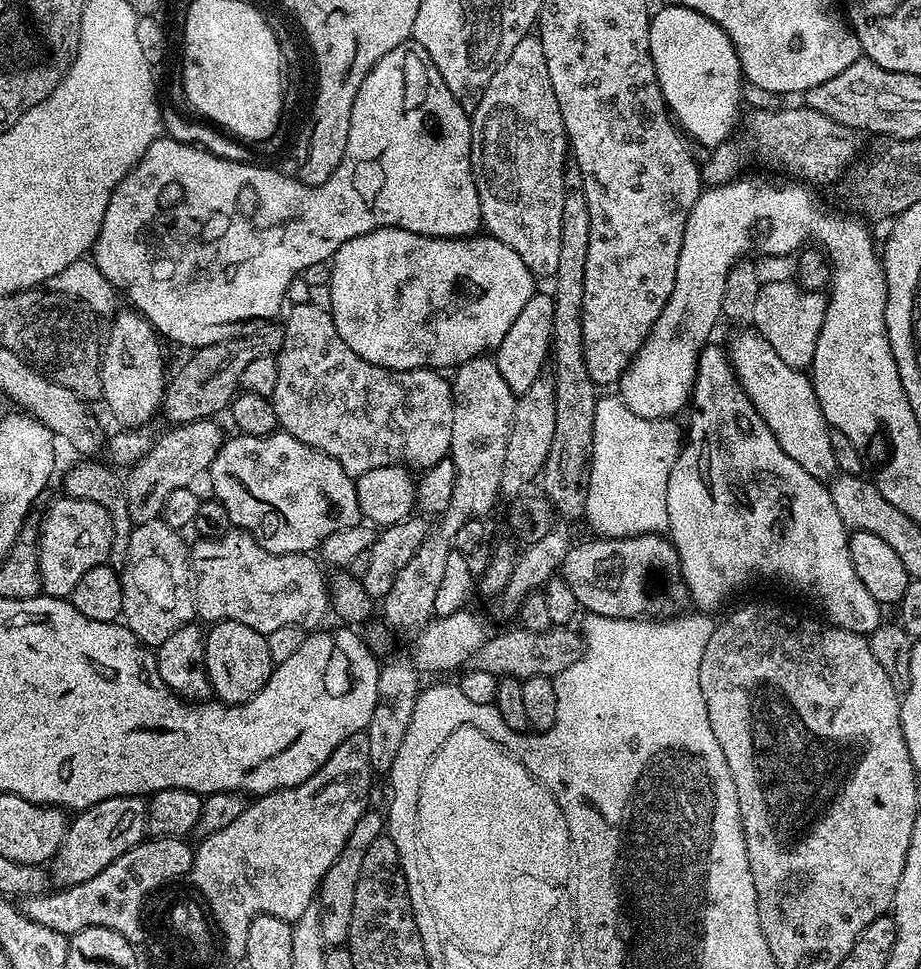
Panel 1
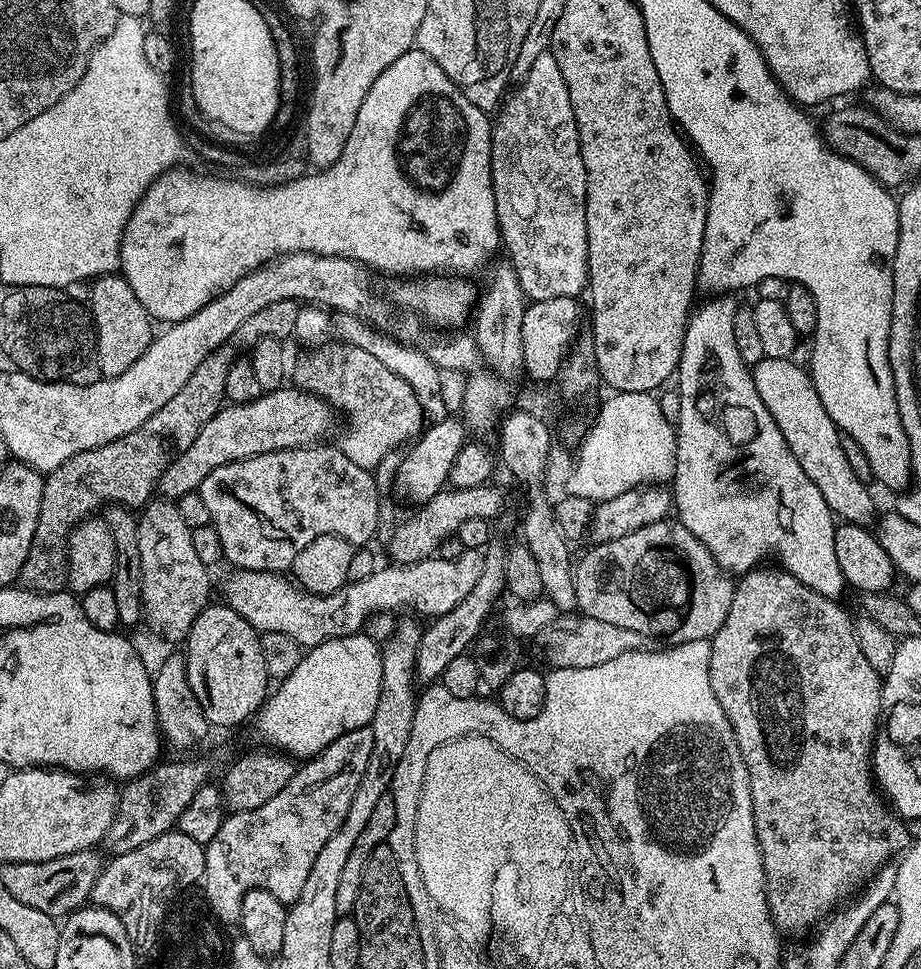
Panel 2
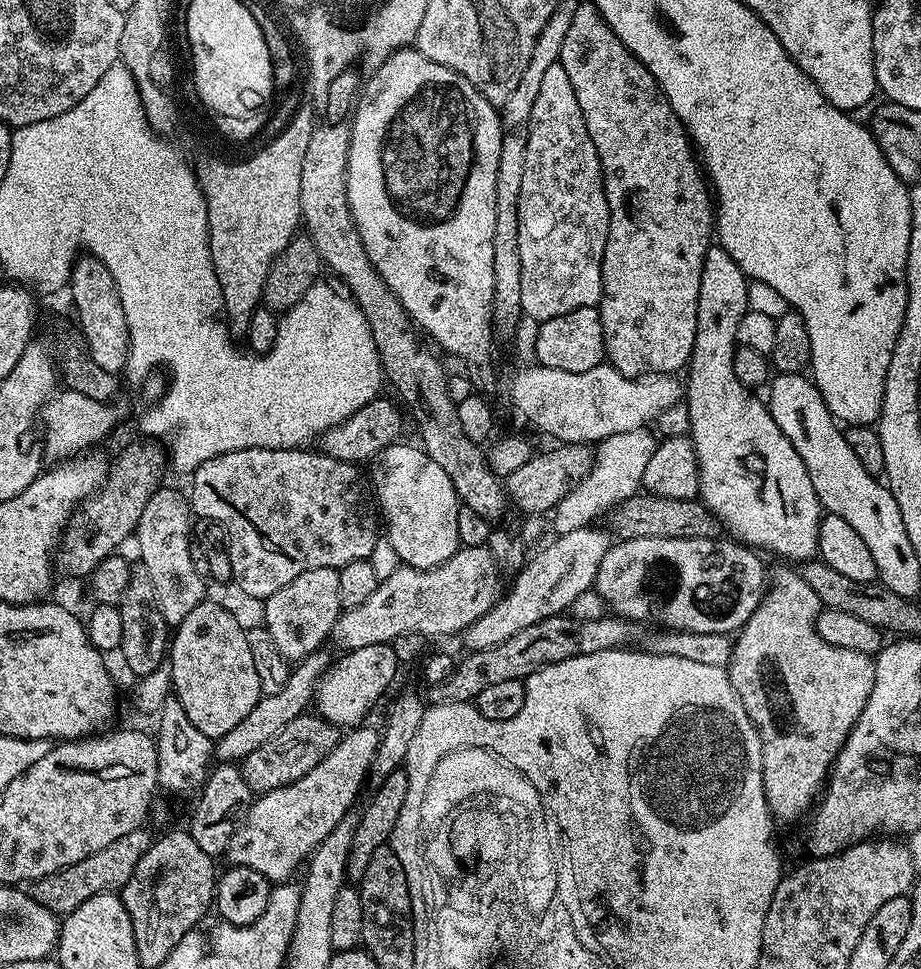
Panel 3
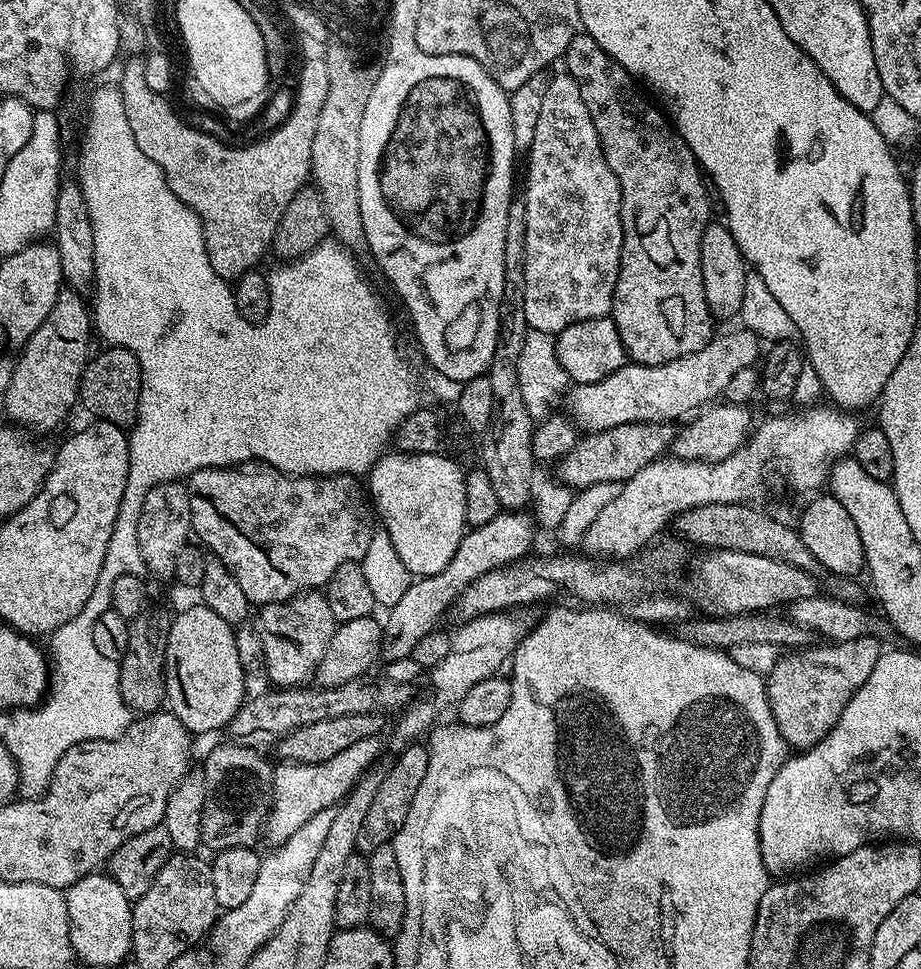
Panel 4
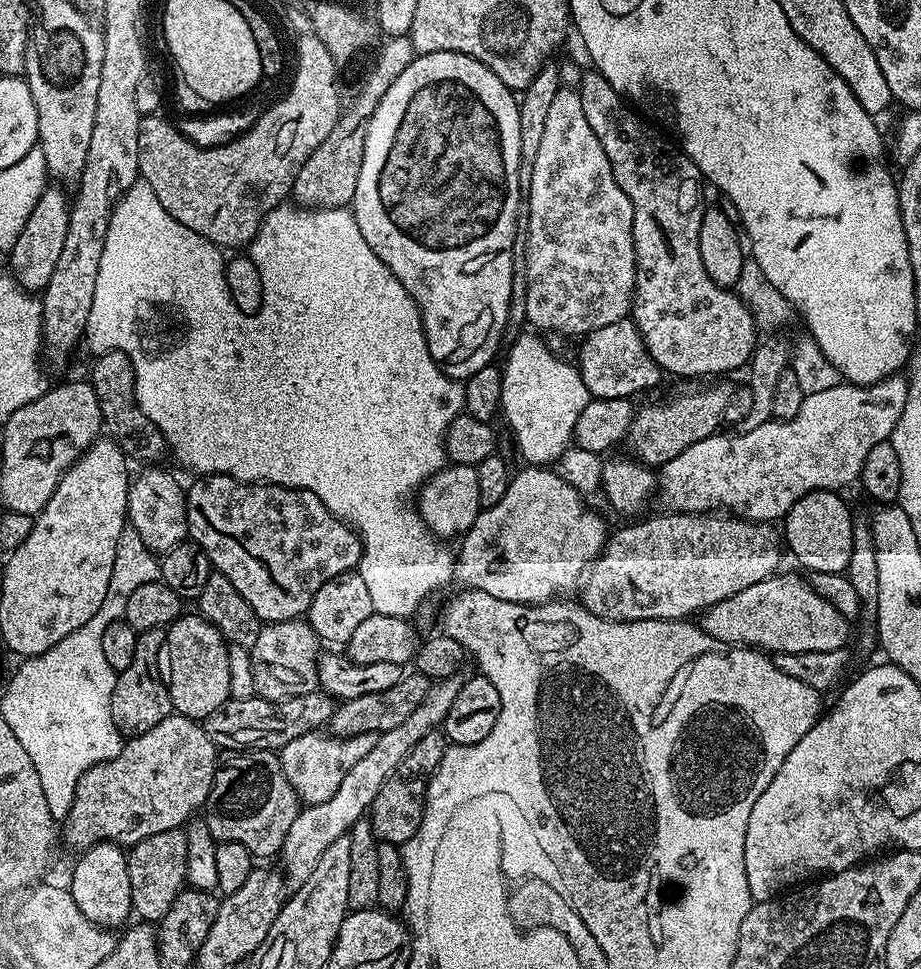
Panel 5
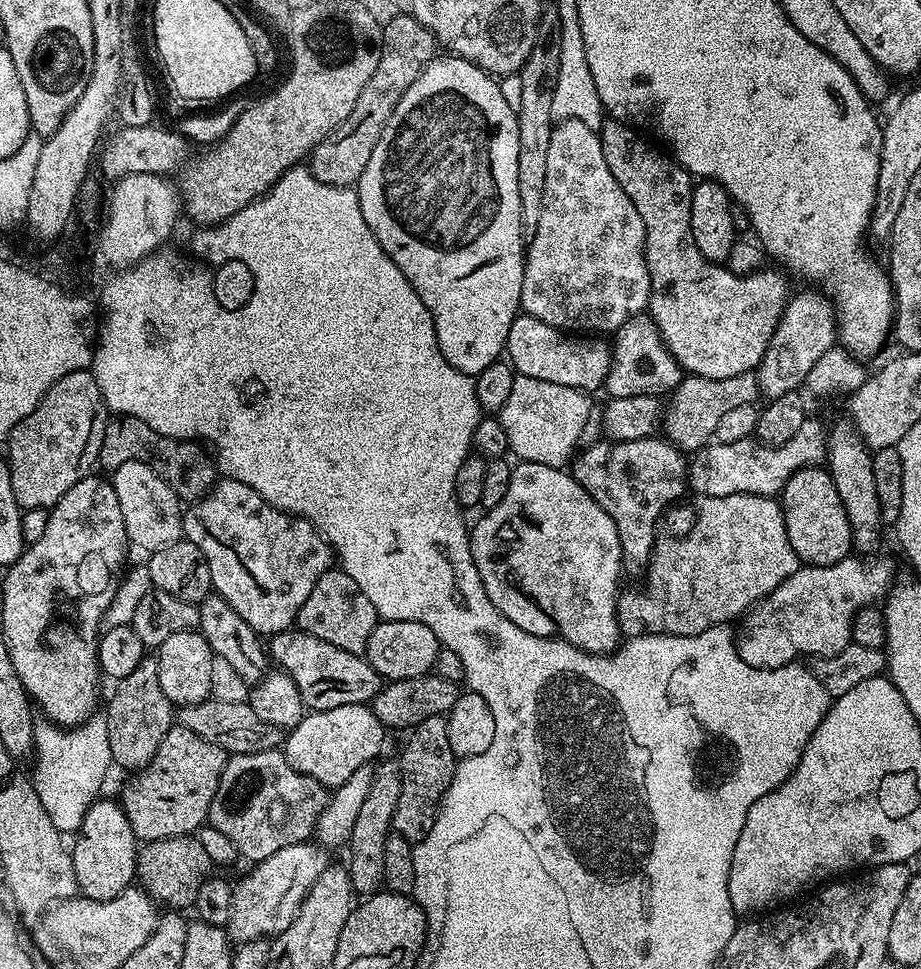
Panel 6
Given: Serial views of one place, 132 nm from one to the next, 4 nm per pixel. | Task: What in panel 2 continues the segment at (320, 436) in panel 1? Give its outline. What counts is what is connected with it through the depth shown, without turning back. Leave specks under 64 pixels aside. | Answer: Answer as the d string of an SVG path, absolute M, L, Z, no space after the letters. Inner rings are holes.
M343 342L328 343L321 343L317 352L302 357L297 364L295 361L295 387L319 396L348 419L338 441L340 452L346 454L354 466L376 470L395 448L403 449L419 437L426 424L424 410L410 384L373 355Z

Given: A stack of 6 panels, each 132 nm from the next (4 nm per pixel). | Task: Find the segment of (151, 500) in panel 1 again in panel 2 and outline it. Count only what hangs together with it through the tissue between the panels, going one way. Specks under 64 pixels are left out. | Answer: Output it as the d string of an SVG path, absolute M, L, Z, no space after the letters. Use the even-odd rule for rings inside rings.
M294 386L276 388L257 398L252 403L225 405L214 418L198 430L198 438L190 442L182 454L162 474L158 492L163 499L173 502L197 491L206 474L226 466L230 462L245 460L258 454L287 448L306 448L315 445L334 426L335 409L319 396Z

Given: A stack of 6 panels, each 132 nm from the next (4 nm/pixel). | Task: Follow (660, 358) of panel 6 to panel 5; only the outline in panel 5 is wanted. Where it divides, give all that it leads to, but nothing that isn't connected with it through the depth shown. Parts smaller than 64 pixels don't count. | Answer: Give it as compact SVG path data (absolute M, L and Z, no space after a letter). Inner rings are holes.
M631 318L610 322L602 330L594 330L579 341L580 362L578 369L582 382L592 398L636 398L639 392L648 392L660 384L662 370L646 350L642 334Z

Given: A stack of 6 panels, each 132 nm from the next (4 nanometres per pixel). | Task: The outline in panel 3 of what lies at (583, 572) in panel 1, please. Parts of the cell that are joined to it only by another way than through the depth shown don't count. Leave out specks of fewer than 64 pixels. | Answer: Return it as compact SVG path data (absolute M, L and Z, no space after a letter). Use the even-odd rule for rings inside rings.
M670 536L660 538L630 538L613 543L598 574L594 589L604 599L605 605L615 615L627 620L637 620L645 626L657 626L673 632L694 634L732 634L758 610L764 593L768 590L769 569L759 560L753 549L735 539L720 540L711 536L686 538Z

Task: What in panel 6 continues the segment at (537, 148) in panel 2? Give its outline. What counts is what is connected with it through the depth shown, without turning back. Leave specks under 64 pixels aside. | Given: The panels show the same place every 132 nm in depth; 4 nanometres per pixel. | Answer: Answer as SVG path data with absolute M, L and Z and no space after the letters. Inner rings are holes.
M561 119L559 122L553 123L550 146L547 147L546 153L546 184L542 194L542 214L538 218L534 238L527 241L526 244L522 294L520 295L521 309L527 315L546 322L546 326L554 326L569 334L614 334L627 320L641 315L647 309L649 294L650 274L644 253L642 214L638 214L638 210L634 210L634 202L630 202L630 198L626 198L626 190L622 190L622 186L618 186L614 174L610 174L610 166L606 166L606 154L602 154L599 131L578 120Z

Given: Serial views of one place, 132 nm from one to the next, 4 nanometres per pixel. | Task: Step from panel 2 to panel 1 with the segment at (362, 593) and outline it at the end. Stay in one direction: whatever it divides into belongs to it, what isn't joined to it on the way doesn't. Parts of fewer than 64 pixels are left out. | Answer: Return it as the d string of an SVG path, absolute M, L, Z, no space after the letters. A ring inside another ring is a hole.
M229 530L212 540L200 538L195 542L197 544L193 543L190 548L190 563L196 593L196 614L201 621L233 620L242 622L242 626L250 626L250 630L267 634L278 630L278 626L291 624L305 630L316 630L323 625L320 623L324 615L329 615L329 581L326 576L324 578L325 569L309 553L270 554L252 537L252 533L243 530Z

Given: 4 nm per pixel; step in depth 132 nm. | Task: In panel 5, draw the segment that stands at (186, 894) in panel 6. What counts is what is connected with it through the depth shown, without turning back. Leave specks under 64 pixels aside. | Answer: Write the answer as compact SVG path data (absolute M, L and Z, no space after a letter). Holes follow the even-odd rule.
M184 828L162 830L162 834L150 834L150 838L142 838L127 849L132 911L141 921L163 920L170 906L174 906L180 893L185 891L188 878L186 874L187 837L188 833Z

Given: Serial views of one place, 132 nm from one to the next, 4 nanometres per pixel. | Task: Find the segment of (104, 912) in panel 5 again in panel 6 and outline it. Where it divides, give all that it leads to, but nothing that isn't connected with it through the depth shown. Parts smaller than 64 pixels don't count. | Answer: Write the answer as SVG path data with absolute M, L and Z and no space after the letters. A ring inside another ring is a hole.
M97 799L90 805L80 831L71 845L76 887L90 900L113 900L133 883L138 841L123 808L115 799Z

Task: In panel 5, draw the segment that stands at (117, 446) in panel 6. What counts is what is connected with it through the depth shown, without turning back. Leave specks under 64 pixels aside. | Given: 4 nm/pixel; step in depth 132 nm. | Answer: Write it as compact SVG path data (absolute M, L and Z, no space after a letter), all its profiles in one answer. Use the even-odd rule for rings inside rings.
M101 352L95 359L96 365L92 368L90 383L94 394L98 394L98 402L104 415L103 427L107 435L124 451L129 461L159 461L156 459L166 452L164 435L158 430L158 426L154 426L154 422L150 422L150 418L146 418L146 414L142 414L138 406L132 363L121 352Z

